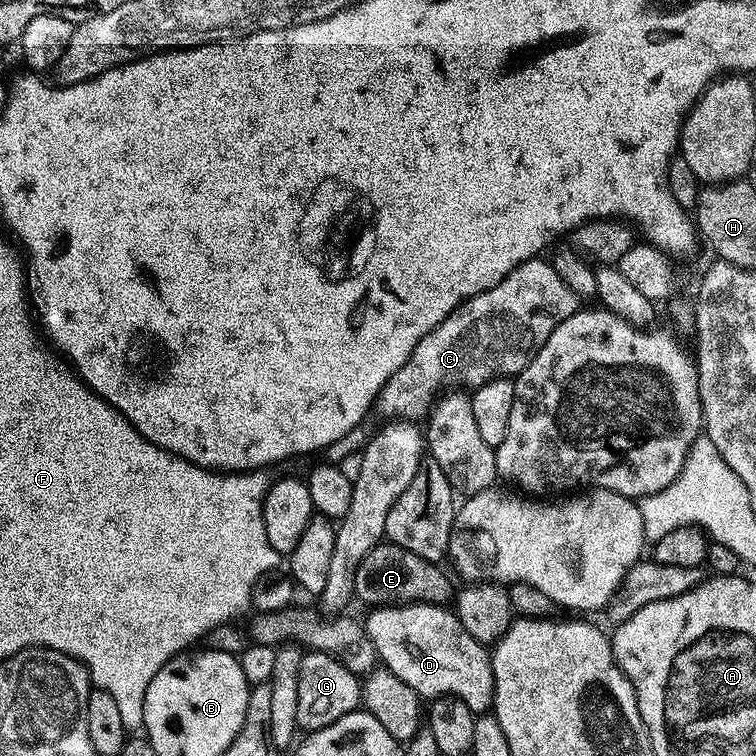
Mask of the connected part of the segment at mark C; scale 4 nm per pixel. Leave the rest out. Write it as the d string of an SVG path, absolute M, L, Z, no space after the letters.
M547 259L522 262L522 266L506 274L498 286L459 304L438 327L422 338L422 342L418 342L418 346L414 346L410 358L388 379L386 386L382 386L378 412L380 408L384 420L388 422L420 422L431 413L432 405L445 390L475 390L491 380L519 376L536 357L538 350L542 350L546 338L550 338L550 334L563 320L573 316L581 304L581 297L576 296L566 282L562 282L562 278L558 278Z

